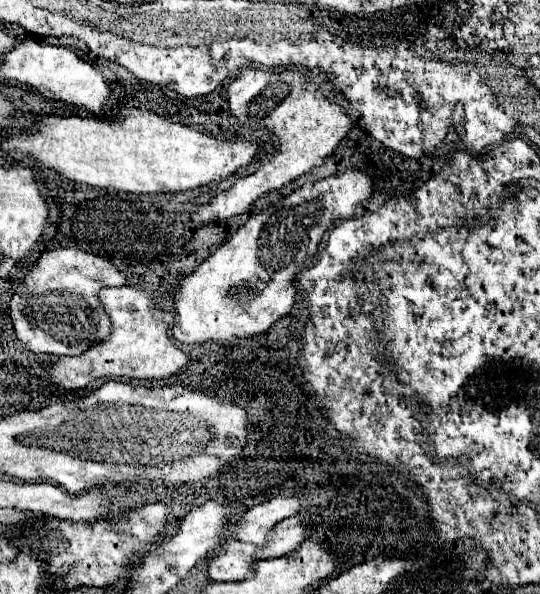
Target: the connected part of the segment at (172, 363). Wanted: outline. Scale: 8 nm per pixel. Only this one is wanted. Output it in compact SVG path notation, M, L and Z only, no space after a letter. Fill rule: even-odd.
M120 286L120 288L102 288L98 292L100 304L112 322L112 332L106 340L92 344L86 352L76 358L56 358L50 362L48 380L52 386L66 388L66 390L80 390L88 382L98 378L112 378L112 376L126 376L136 380L162 380L168 376L178 374L186 364L190 364L190 356L184 354L174 340L170 338L172 328L172 314L156 308L152 298L134 286Z

